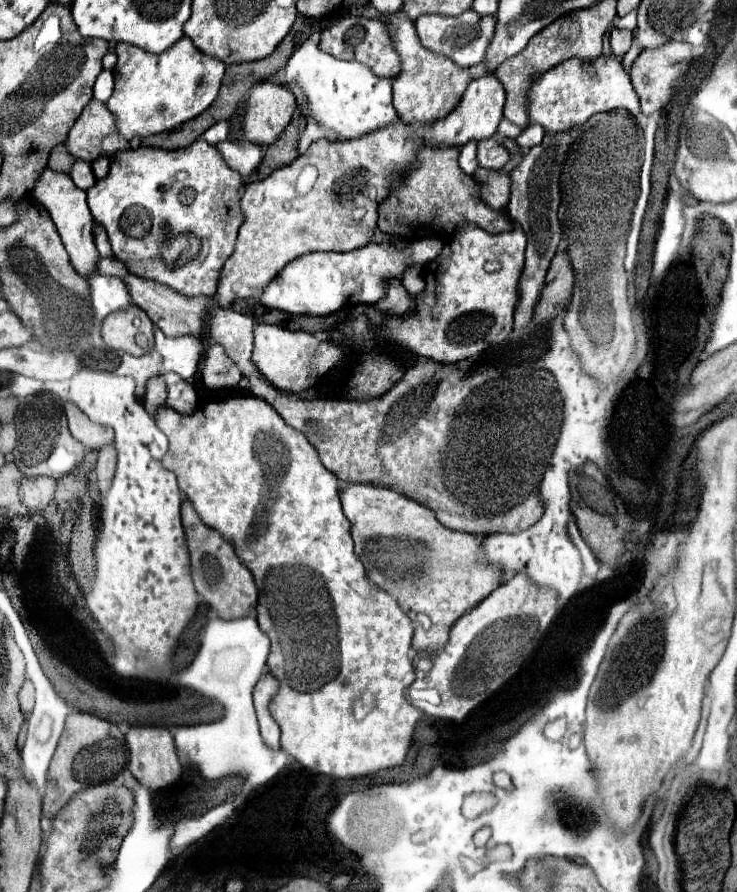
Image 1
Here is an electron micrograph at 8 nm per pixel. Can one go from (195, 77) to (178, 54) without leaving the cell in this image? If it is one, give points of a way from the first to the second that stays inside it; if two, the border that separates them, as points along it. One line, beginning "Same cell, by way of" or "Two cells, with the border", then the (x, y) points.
Same cell, by way of (186, 66)

